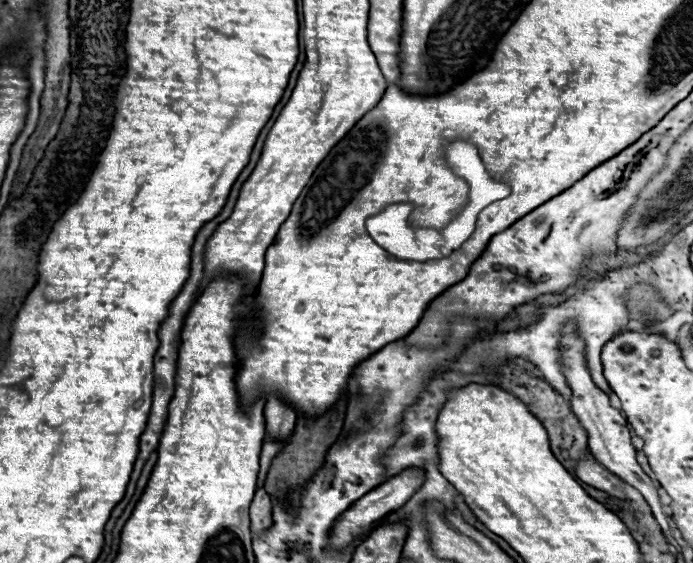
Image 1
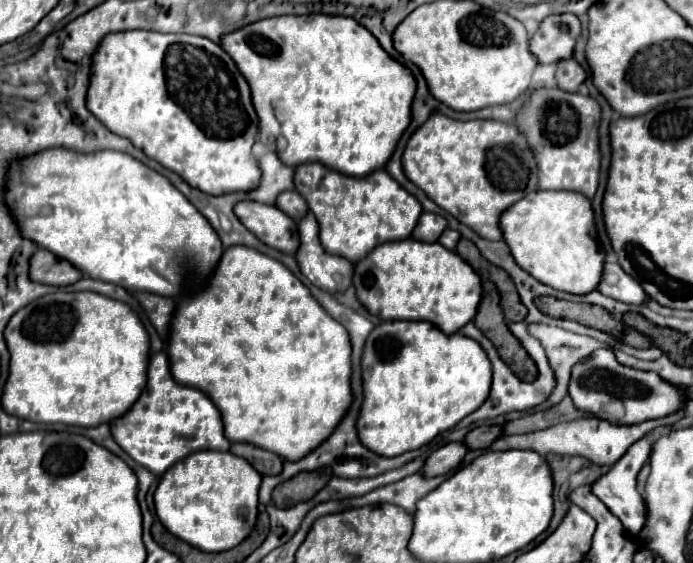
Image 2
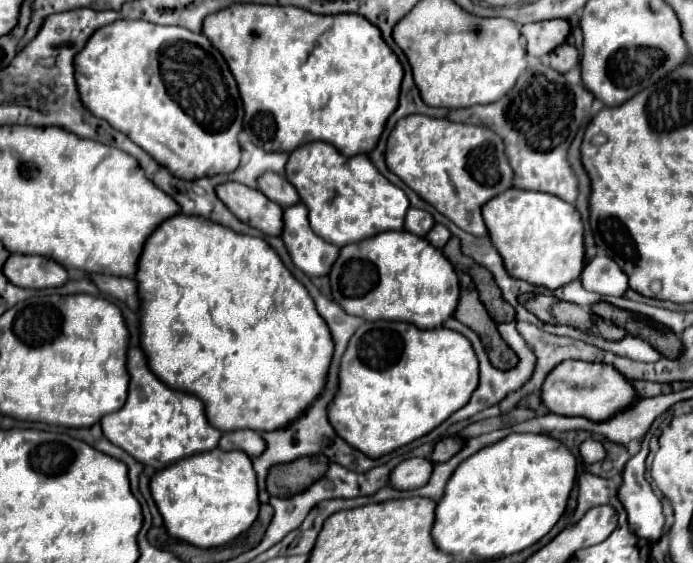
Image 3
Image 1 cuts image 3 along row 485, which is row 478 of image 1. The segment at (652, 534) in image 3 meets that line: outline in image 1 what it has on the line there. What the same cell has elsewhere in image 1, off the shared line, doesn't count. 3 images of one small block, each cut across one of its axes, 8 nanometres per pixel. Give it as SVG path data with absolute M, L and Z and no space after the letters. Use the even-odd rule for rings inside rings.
M566 326L564 328L564 340L562 340L562 348L564 348L564 358L562 358L562 364L564 364L564 372L566 372L566 378L568 378L568 384L572 388L572 410L576 414L576 418L580 420L580 424L586 428L588 432L588 446L590 446L590 452L592 456L604 464L612 474L620 476L624 482L628 482L630 486L634 486L642 496L644 500L650 504L652 508L652 514L654 518L658 520L658 524L662 526L664 534L670 536L670 528L668 528L668 522L666 522L666 516L662 512L662 506L660 506L660 500L658 500L658 492L656 488L652 486L650 478L644 474L644 470L640 468L638 460L636 460L636 448L632 446L632 436L630 436L630 430L628 430L628 422L626 418L620 414L620 410L612 408L610 406L610 400L604 392L600 392L600 388L596 388L596 384L592 382L592 378L588 376L588 370L586 370L586 364L584 364L584 342L576 336L574 332L574 326Z

